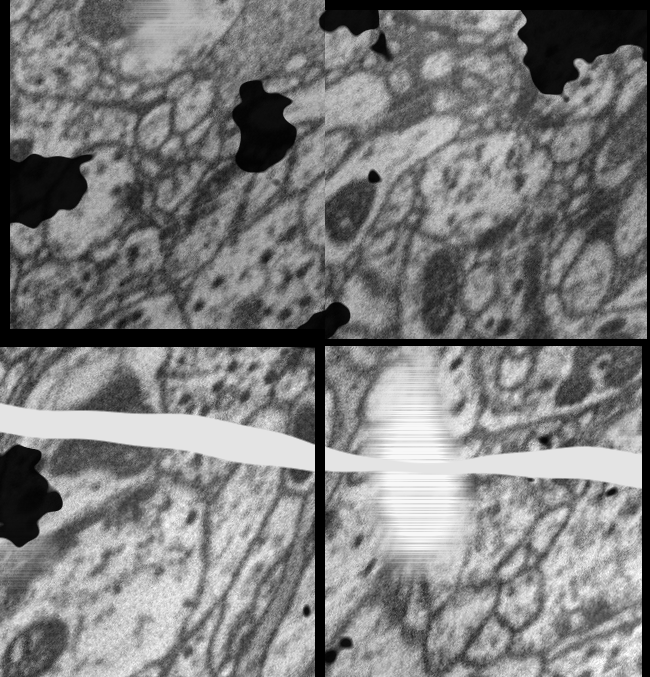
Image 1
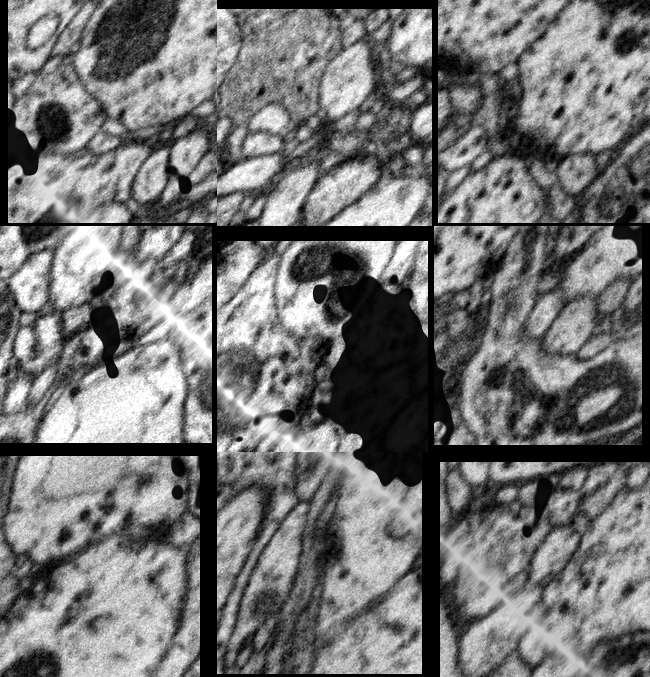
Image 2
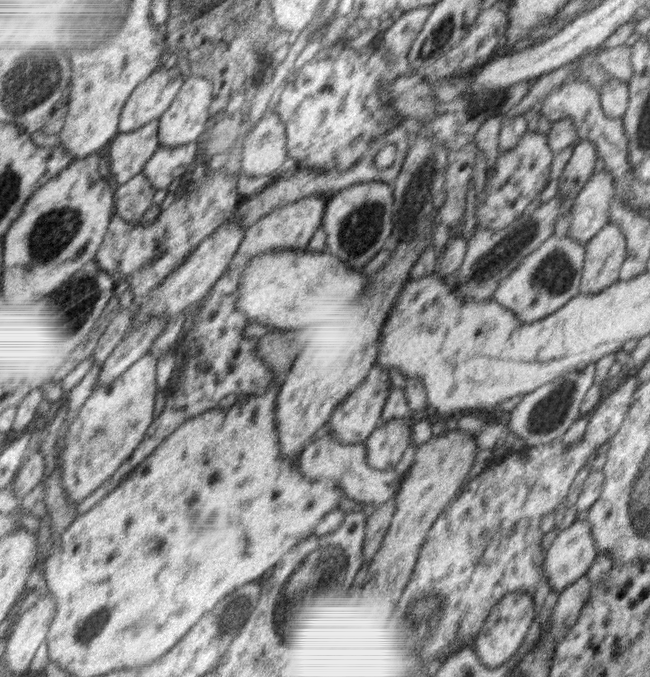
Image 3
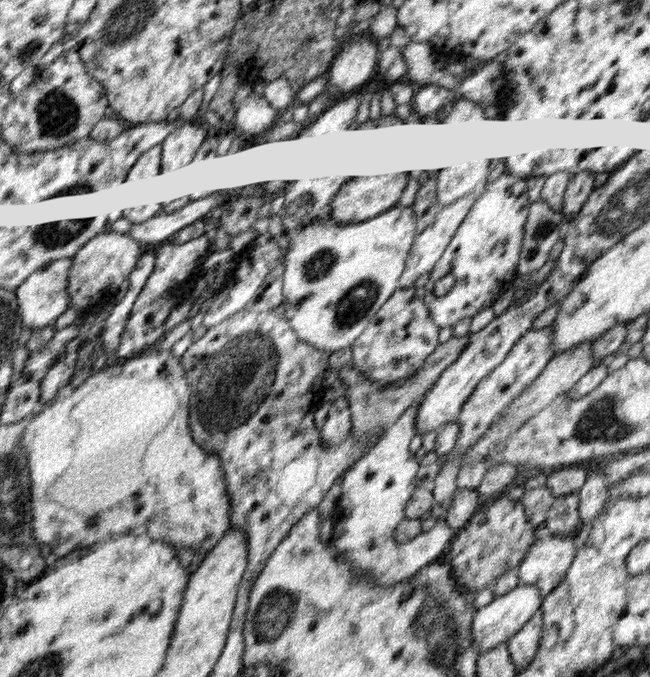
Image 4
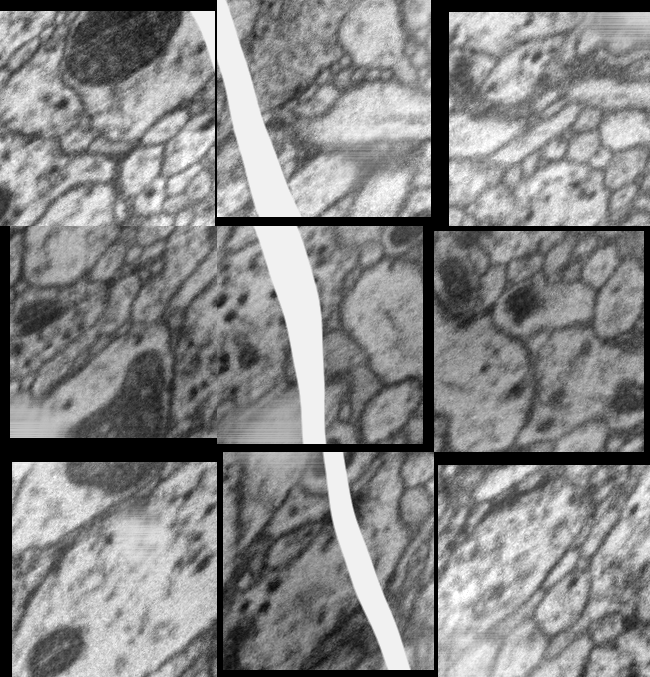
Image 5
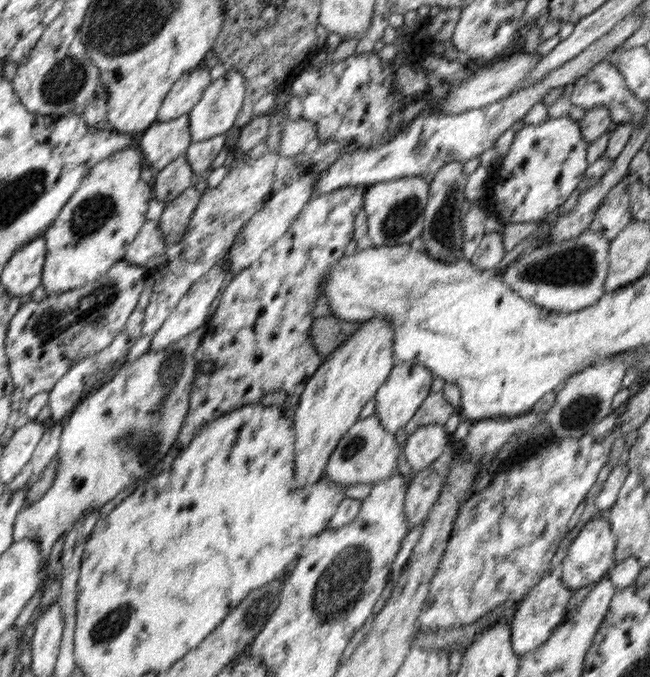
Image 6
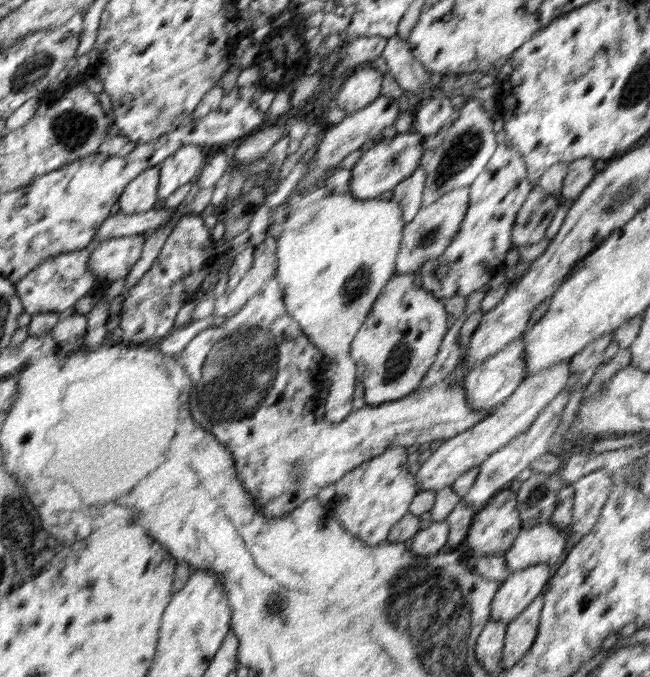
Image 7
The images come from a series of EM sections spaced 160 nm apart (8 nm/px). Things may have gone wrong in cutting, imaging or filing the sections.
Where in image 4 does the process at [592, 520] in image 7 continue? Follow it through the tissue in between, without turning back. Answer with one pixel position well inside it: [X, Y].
[592, 498]

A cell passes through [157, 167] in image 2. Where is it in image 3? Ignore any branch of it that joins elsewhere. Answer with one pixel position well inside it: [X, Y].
[129, 153]

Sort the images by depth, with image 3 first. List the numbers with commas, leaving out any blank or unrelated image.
3, 6, 5, 1, 2, 4, 7

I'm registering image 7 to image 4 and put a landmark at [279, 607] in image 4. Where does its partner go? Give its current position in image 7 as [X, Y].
[278, 595]

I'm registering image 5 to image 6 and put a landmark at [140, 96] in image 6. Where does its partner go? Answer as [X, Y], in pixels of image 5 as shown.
[119, 121]

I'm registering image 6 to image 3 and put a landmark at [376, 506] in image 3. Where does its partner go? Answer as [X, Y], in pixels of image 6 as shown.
[406, 498]

